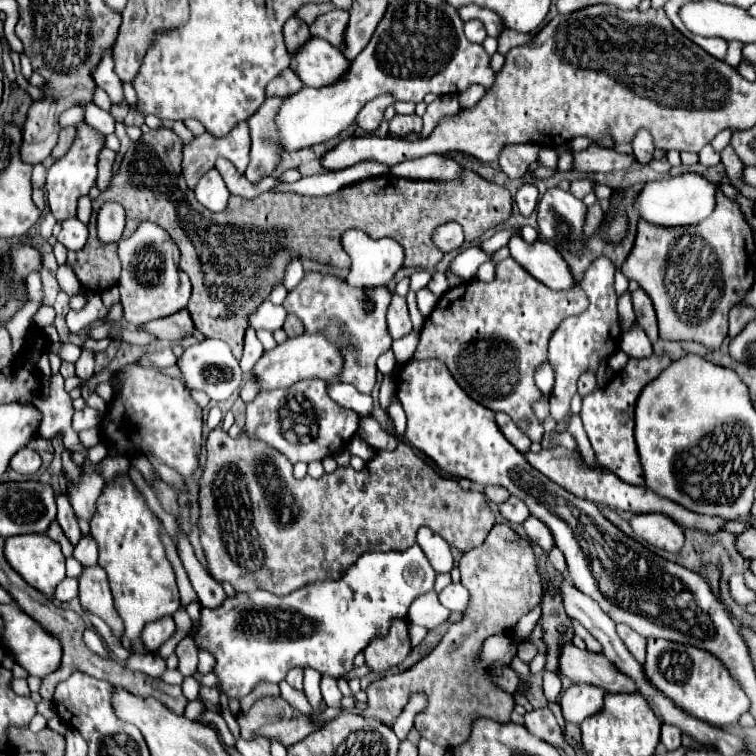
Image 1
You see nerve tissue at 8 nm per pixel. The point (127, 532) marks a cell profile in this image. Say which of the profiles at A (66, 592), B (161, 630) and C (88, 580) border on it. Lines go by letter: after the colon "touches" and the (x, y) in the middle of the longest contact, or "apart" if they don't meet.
A: apart
B: touches (145, 625)
C: touches (113, 598)

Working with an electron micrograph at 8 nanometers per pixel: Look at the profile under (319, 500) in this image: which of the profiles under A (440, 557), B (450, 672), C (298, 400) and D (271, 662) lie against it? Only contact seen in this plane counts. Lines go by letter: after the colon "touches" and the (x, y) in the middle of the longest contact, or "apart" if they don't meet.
A: touches (434, 532)
B: touches (488, 534)
C: touches (269, 445)
D: touches (356, 560)

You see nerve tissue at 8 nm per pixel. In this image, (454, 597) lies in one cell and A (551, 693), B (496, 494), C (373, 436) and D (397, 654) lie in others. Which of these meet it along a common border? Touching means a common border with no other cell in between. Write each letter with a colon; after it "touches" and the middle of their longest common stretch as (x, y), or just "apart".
A: apart
B: apart
C: apart
D: apart

